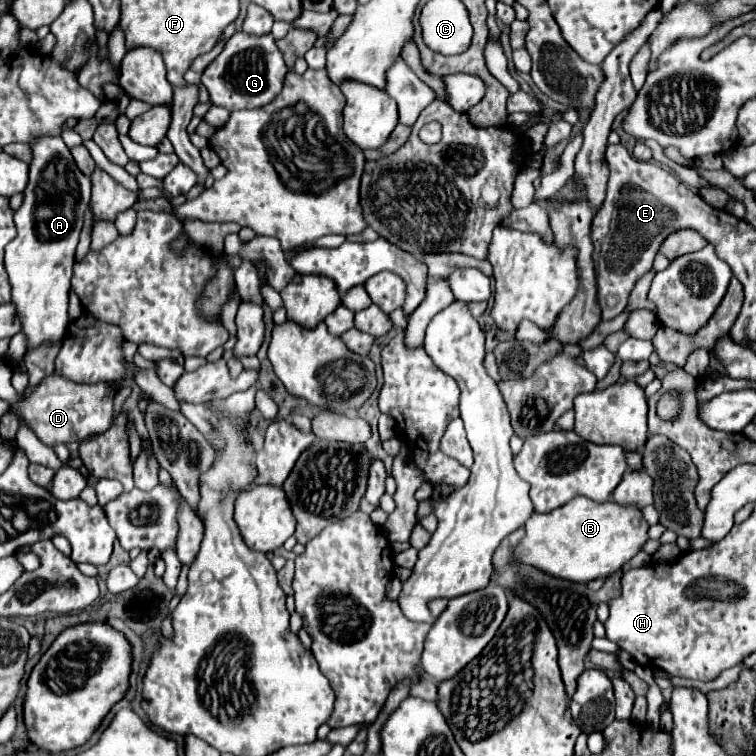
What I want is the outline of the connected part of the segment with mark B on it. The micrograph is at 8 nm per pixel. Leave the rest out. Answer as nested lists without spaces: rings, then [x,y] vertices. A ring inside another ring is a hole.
[[[576,497],[574,501],[568,501],[566,505],[550,511],[550,513],[534,513],[526,521],[526,537],[516,547],[516,559],[528,565],[534,565],[554,577],[562,577],[568,581],[588,583],[598,577],[606,577],[614,571],[618,571],[626,561],[630,561],[648,541],[648,523],[642,515],[642,511],[634,505],[618,505],[614,501],[596,503],[588,497]]]

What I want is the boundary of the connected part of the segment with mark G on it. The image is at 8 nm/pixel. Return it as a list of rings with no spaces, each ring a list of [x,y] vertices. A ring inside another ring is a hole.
[[[240,31],[224,45],[222,53],[206,67],[206,71],[202,73],[202,85],[208,89],[214,105],[226,107],[228,111],[256,109],[268,105],[282,91],[282,81],[286,73],[288,67],[270,33],[256,37]]]

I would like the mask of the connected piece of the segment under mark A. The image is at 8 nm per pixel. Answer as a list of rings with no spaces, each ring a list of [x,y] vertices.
[[[42,135],[28,143],[34,151],[24,201],[14,213],[18,235],[6,245],[6,273],[12,285],[12,301],[22,321],[28,347],[56,343],[68,329],[68,293],[74,267],[74,253],[84,225],[84,211],[90,199],[90,179],[76,167],[62,137]]]

